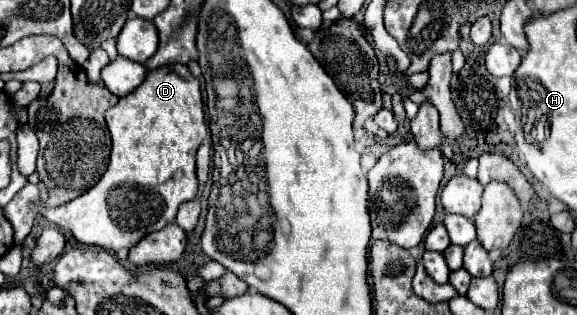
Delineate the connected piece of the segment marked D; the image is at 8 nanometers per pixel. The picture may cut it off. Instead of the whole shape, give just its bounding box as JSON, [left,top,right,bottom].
[33,65,207,251]

